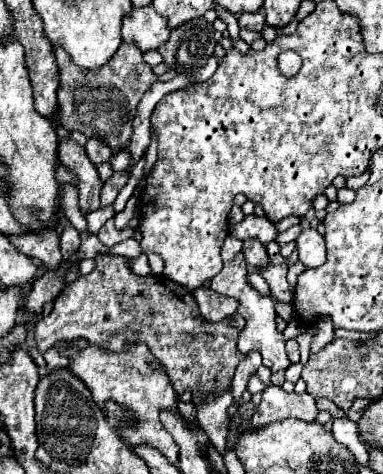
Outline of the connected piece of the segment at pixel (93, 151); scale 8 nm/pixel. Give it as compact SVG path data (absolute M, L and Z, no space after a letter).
M87 139L85 149L87 149L89 159L91 159L95 165L99 165L99 163L103 163L103 161L109 161L111 155L113 155L111 149L109 149L103 141L99 141L99 139Z

